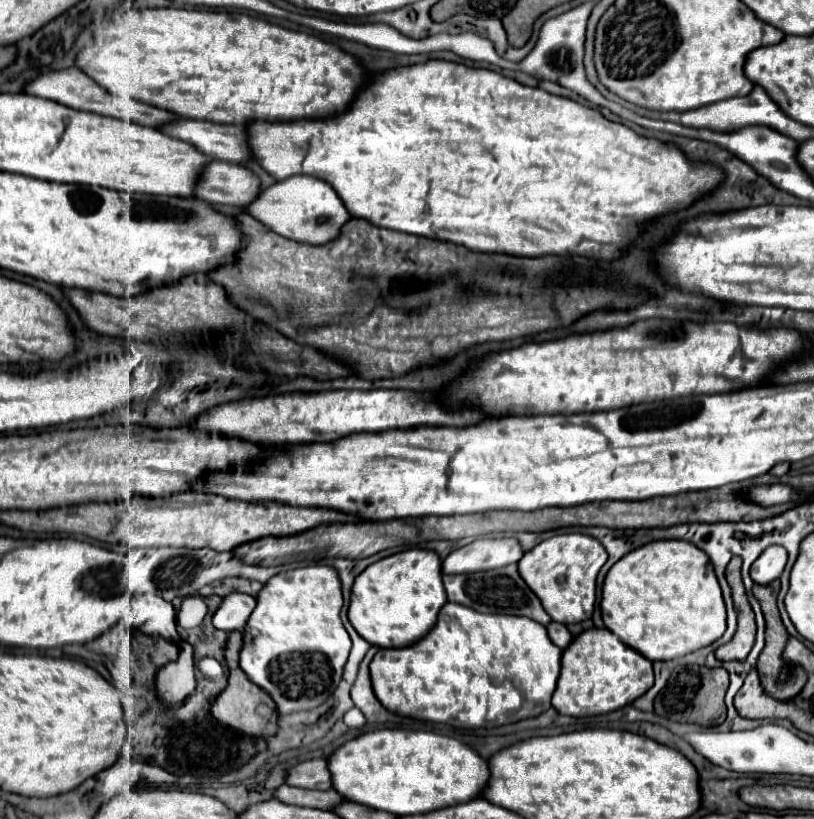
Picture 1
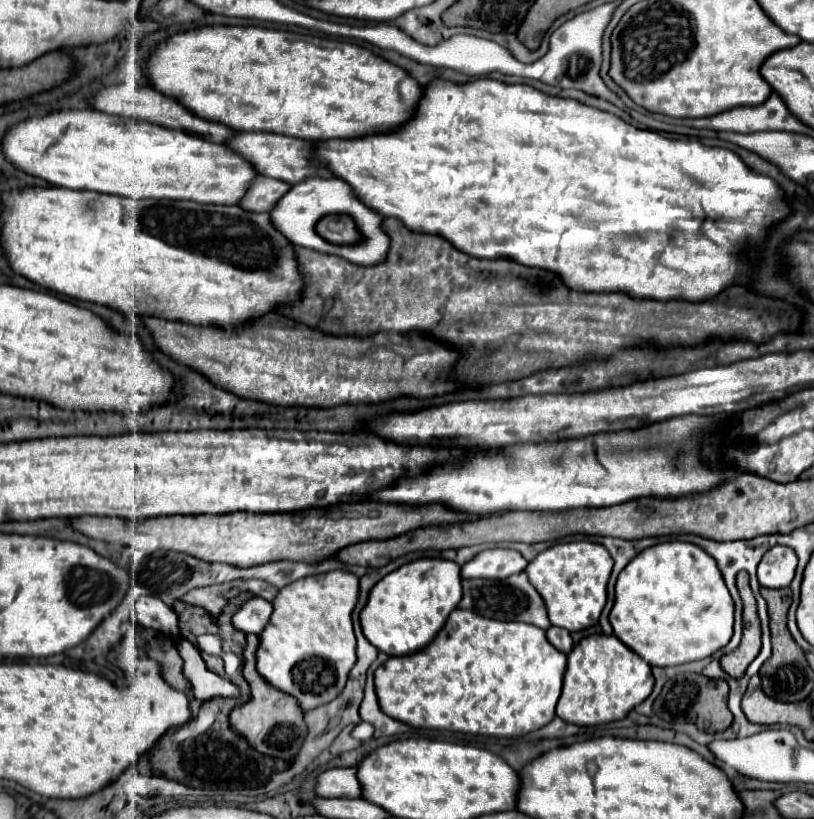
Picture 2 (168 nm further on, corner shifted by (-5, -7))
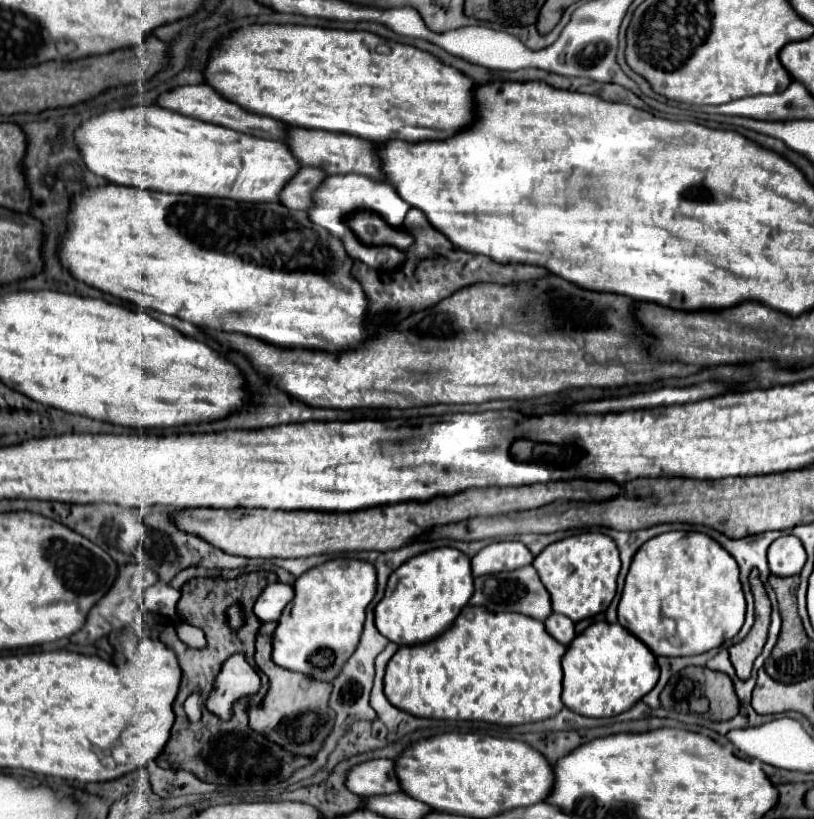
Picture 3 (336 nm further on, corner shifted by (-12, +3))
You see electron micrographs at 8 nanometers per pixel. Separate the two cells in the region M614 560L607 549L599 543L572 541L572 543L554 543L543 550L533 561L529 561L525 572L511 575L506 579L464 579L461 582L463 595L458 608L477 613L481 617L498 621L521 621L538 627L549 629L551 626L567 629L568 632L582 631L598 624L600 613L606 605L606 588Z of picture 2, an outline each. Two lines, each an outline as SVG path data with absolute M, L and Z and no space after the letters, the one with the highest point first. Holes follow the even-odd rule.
M590 540L572 541L572 543L556 541L548 549L541 551L533 561L529 561L525 573L538 594L542 596L551 626L567 629L568 632L576 632L599 623L598 618L607 601L606 584L610 579L613 565L614 560L602 544L590 543Z
M525 572L501 580L464 579L461 582L461 587L463 595L458 605L459 609L468 610L481 617L498 621L521 621L543 630L551 627L542 596L530 583Z

